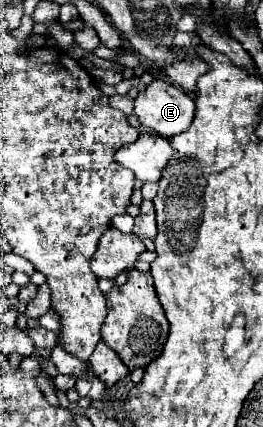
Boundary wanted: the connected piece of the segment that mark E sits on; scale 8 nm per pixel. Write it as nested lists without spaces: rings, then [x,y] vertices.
[[[162,79],[146,85],[134,101],[138,121],[164,139],[186,131],[194,119],[194,109],[196,105],[184,89]]]

